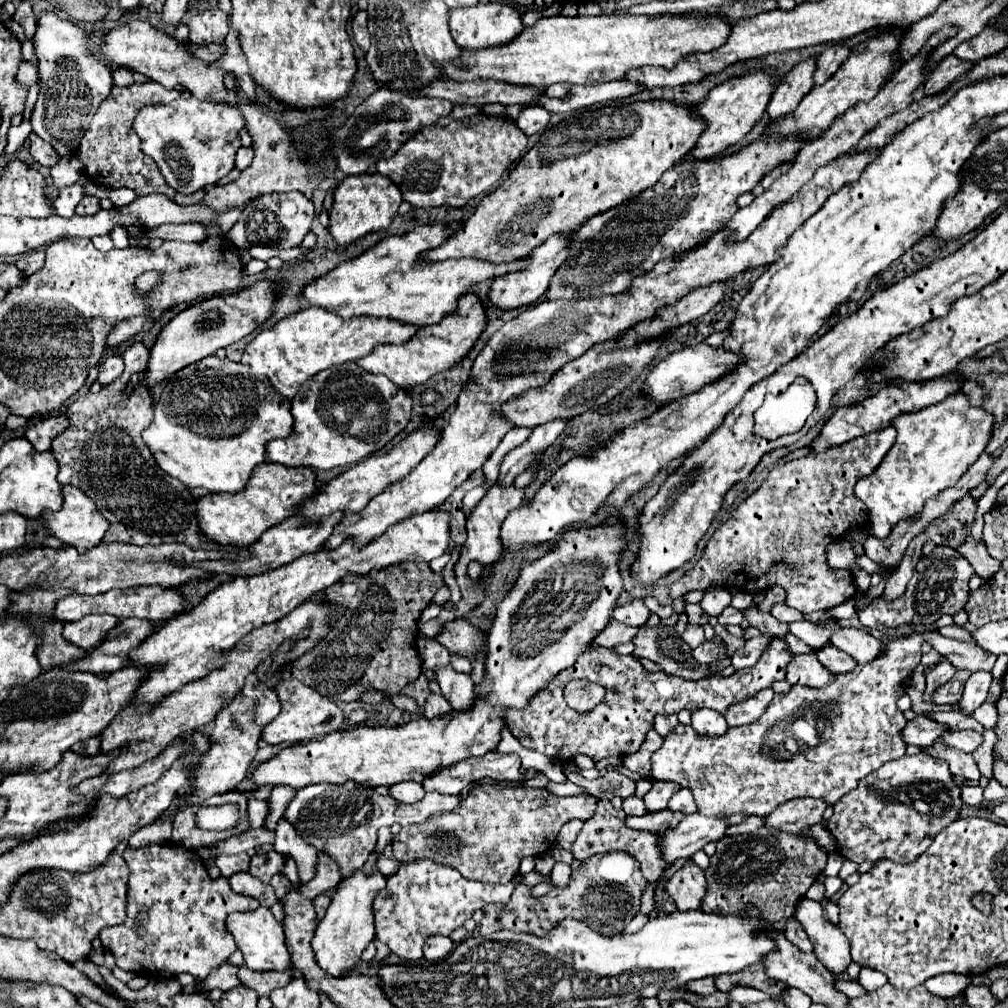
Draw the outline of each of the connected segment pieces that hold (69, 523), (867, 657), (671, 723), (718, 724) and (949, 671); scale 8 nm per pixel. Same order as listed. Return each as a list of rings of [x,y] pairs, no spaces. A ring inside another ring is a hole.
[[[65,485],[63,497],[65,503],[61,511],[47,511],[43,515],[49,533],[77,551],[99,545],[105,529],[109,529],[109,521],[81,489]]]
[[[837,629],[831,633],[829,643],[851,655],[857,663],[873,661],[873,657],[877,657],[877,653],[885,649],[883,641],[875,639],[863,629]]]
[[[657,715],[657,717],[655,717],[655,731],[657,731],[661,737],[665,737],[677,723],[679,723],[679,721],[677,721],[677,715]]]
[[[697,709],[691,713],[691,727],[703,737],[719,737],[721,733],[725,733],[727,723],[725,723],[725,717],[717,711]]]
[[[943,661],[941,665],[937,665],[931,673],[927,673],[927,689],[925,689],[925,695],[923,695],[923,699],[925,701],[929,701],[929,697],[931,697],[931,693],[933,693],[933,689],[937,689],[939,685],[943,685],[943,683],[947,683],[953,675],[955,675],[955,665],[951,665],[949,661]]]

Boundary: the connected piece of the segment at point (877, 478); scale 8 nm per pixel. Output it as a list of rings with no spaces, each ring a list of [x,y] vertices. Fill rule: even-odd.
[[[961,391],[949,395],[941,403],[895,417],[891,421],[899,435],[895,445],[889,449],[875,473],[855,485],[855,495],[869,511],[871,535],[885,539],[897,521],[917,515],[929,497],[955,485],[985,451],[991,439],[993,419],[995,417],[985,409],[973,407]]]

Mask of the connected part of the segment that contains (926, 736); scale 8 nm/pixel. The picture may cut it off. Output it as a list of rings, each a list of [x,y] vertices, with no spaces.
[[[919,715],[911,721],[907,721],[905,729],[901,731],[905,745],[917,745],[917,747],[929,747],[935,743],[937,737],[943,735],[947,725],[927,719],[925,715]]]

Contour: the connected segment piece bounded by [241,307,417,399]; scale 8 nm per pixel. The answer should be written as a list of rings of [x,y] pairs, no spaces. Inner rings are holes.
[[[307,307],[301,309],[299,313],[281,319],[271,329],[261,331],[245,347],[241,363],[247,363],[251,367],[253,377],[269,379],[271,385],[281,395],[293,399],[299,387],[315,373],[329,369],[333,365],[357,361],[383,343],[407,343],[415,333],[417,333],[417,325],[393,321],[387,317],[343,319],[337,317],[337,313],[329,313],[329,309]]]

